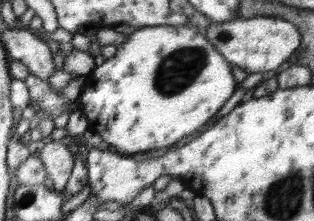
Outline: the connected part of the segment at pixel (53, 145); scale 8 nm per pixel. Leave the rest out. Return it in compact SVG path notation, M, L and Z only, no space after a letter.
M51 141L39 152L49 180L53 181L54 190L63 192L74 167L74 153L66 141Z

